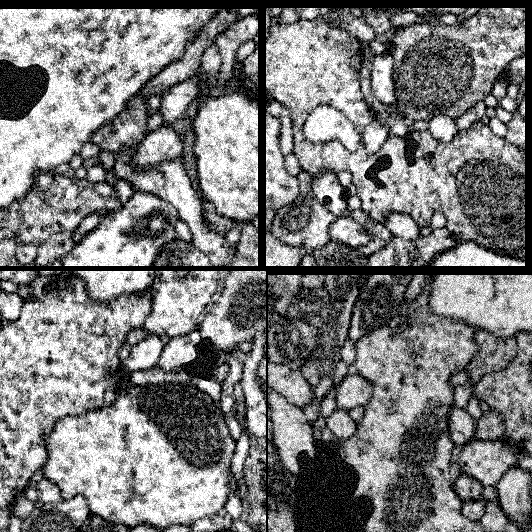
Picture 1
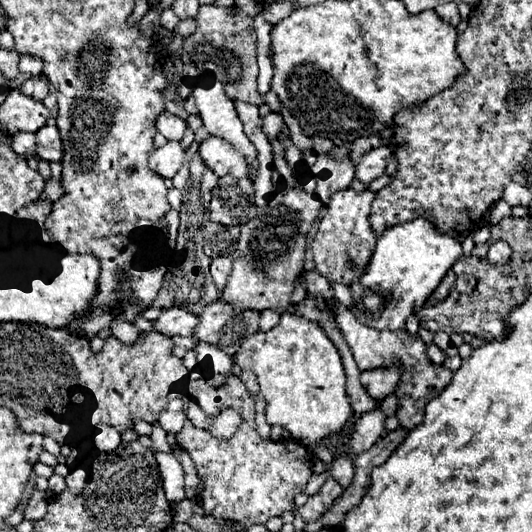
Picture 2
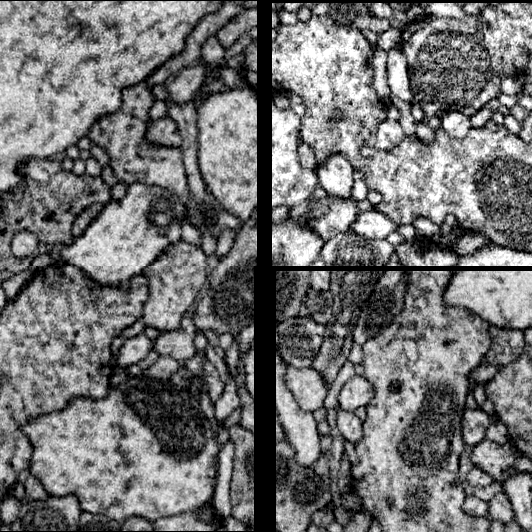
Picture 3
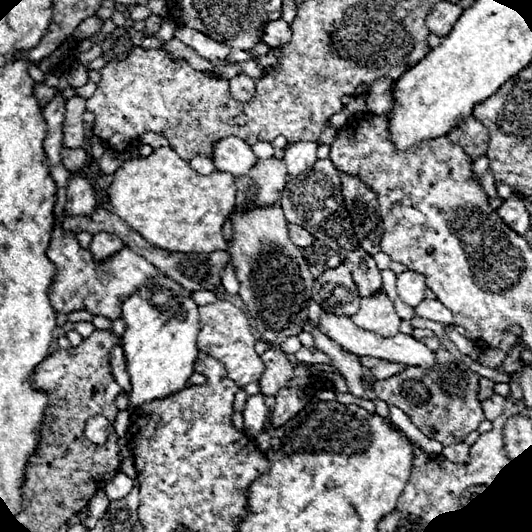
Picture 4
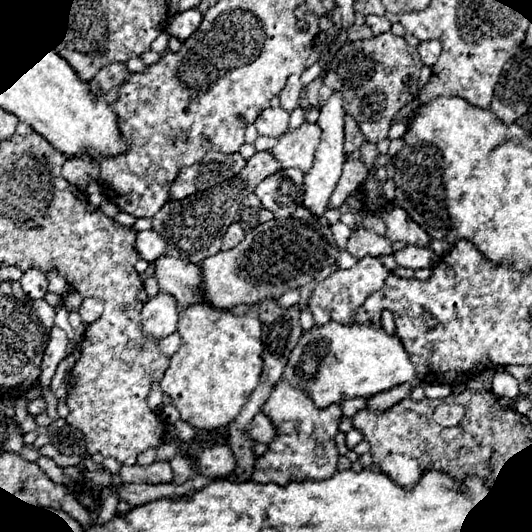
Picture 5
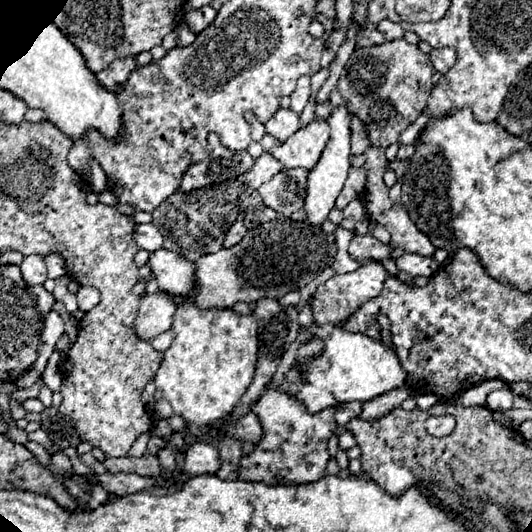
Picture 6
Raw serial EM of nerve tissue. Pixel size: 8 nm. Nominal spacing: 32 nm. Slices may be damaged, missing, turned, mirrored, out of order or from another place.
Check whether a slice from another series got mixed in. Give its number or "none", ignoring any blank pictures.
none

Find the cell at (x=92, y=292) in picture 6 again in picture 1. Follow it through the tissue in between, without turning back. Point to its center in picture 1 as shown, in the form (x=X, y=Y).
(x=374, y=137)

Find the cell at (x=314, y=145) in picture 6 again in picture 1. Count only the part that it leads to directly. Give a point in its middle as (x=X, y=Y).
(x=292, y=385)

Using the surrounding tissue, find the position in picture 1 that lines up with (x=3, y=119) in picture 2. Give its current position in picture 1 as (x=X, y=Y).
(x=506, y=459)

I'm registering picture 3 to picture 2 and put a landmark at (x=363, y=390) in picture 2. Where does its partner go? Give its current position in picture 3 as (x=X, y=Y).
(x=180, y=129)

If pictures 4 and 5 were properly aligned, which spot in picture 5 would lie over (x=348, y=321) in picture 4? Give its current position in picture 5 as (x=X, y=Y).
(x=310, y=178)

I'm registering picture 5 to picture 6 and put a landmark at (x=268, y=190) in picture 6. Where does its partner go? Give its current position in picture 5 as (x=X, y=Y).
(x=263, y=190)

